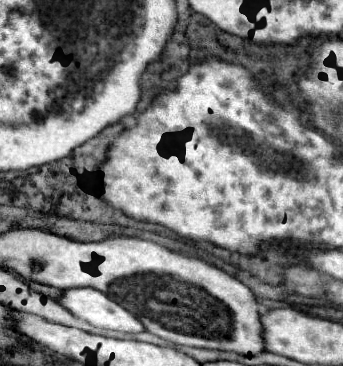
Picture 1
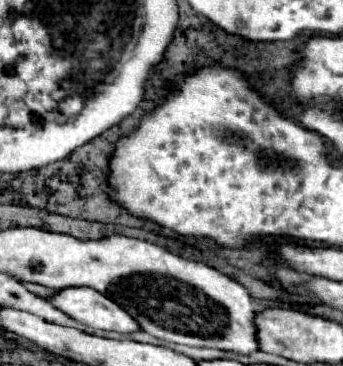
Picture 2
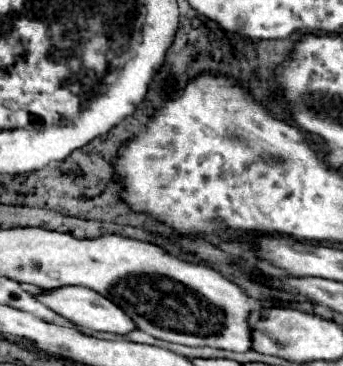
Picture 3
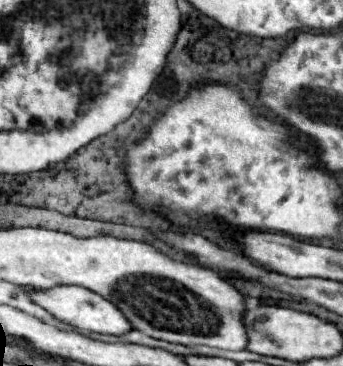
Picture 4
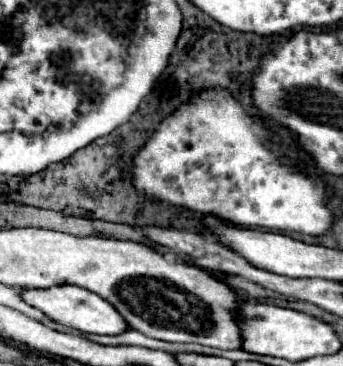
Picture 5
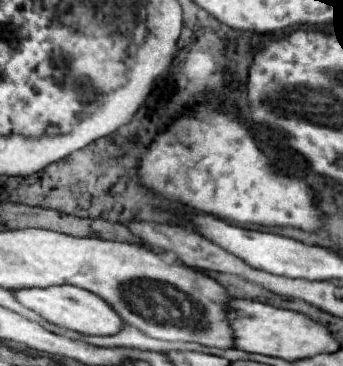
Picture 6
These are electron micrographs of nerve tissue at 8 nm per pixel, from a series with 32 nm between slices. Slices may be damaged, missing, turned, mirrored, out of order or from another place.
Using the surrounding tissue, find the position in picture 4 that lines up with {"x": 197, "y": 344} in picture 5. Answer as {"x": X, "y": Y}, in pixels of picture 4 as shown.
{"x": 197, "y": 344}

